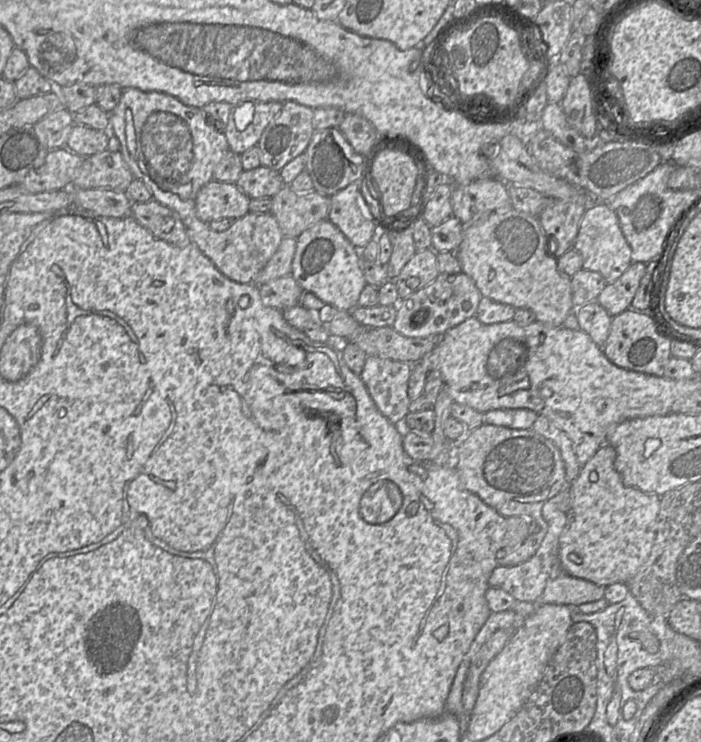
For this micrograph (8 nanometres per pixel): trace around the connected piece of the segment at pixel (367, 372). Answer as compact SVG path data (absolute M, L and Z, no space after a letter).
M367 356L360 377L379 411L394 425L401 425L409 413L408 382L412 365Z

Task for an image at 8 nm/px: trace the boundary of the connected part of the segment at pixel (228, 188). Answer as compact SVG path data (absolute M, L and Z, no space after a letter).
M212 179L196 196L196 215L209 223L213 220L236 220L249 213L250 198L235 183Z

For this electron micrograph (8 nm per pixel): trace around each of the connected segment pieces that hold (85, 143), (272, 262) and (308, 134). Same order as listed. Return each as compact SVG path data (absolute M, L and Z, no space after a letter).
M74 124L64 148L88 157L107 150L110 132L103 132L81 124Z
M283 237L277 251L258 274L255 284L261 285L271 280L291 275L296 240L295 238Z
M292 101L284 102L280 113L268 124L257 143L261 166L280 171L288 162L304 153L315 132L313 117L313 109Z

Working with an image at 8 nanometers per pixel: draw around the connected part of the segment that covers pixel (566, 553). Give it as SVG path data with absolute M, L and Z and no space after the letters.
M605 444L581 467L577 478L569 484L572 507L570 520L559 538L559 557L563 569L571 576L599 586L627 583L648 559L656 537L660 496L626 486L615 468L615 449Z

